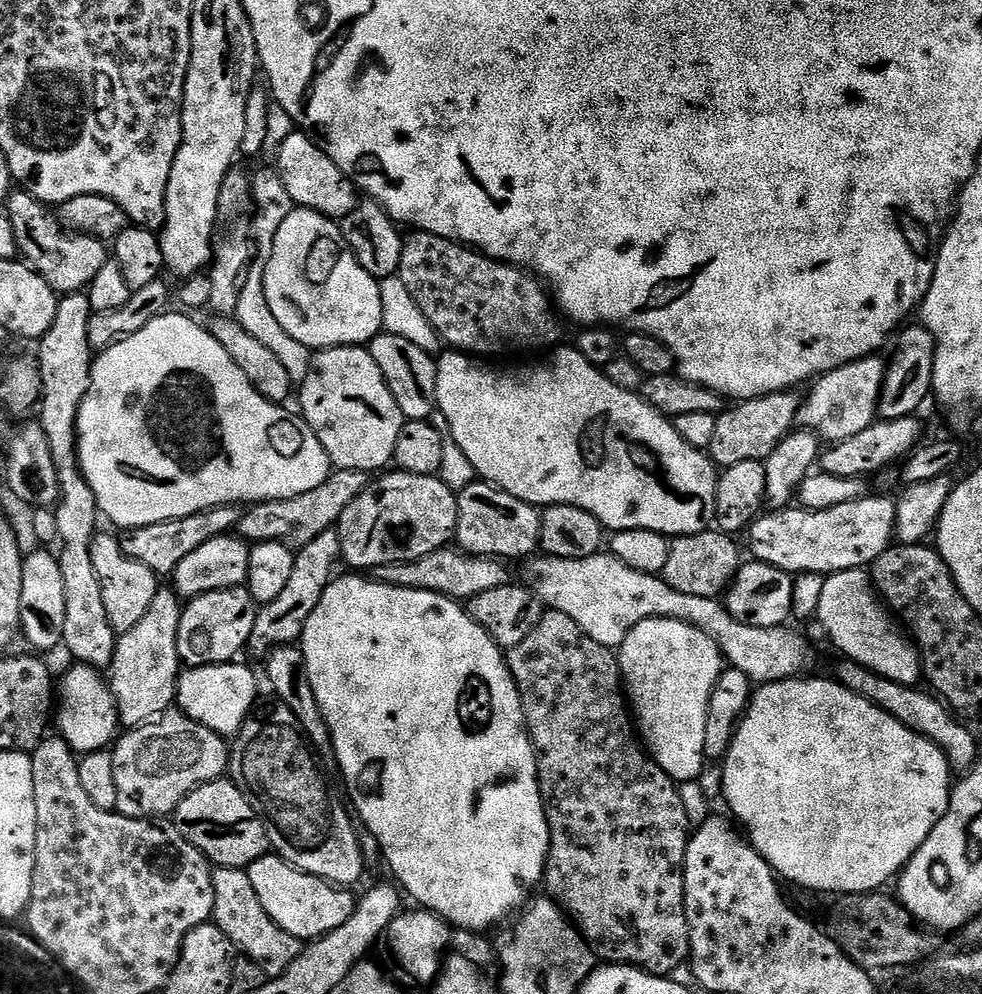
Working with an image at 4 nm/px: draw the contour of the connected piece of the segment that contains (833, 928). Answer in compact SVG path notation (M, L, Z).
M875 891L841 895L828 916L827 936L859 968L869 970L900 968L903 964L916 964L919 960L935 957L938 952L937 937L917 927L893 897L892 901L890 897L880 895L884 894Z

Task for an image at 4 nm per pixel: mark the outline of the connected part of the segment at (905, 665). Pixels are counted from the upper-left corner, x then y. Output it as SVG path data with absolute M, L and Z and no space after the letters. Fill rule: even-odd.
M865 569L831 573L822 586L816 616L822 626L826 626L828 640L841 652L841 657L858 662L874 674L899 684L916 686L921 683L920 652L894 619L893 613L882 603L871 575Z

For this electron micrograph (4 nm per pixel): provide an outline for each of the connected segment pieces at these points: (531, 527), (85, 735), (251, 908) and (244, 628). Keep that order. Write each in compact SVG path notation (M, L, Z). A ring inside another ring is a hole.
M477 482L457 493L456 505L458 522L454 544L469 556L491 556L513 562L520 559L523 561L539 549L540 512L533 505L514 498L509 492L487 482Z
M76 666L76 669L66 673L64 681L61 684L59 681L58 684L58 707L54 712L54 724L55 727L56 724L60 727L60 739L65 740L77 754L107 749L117 735L116 704L112 701L111 691L106 690L105 681L104 684L100 681L100 676L99 671L87 666ZM79 684L84 688L76 688Z
M216 868L212 873L214 882L214 910L212 920L226 934L229 945L237 953L253 960L265 974L275 978L288 969L300 956L302 942L296 936L286 934L262 910L262 902L258 902L258 894L254 894L254 886L250 886L250 878L243 868Z
M247 587L214 590L210 594L202 594L187 601L183 605L178 622L178 654L180 655L181 665L188 668L201 668L211 664L227 664L235 661L239 657L236 655L243 648L249 647L257 611L257 602L249 594Z

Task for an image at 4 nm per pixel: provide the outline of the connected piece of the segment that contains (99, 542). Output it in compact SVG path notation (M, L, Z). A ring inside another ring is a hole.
M104 531L93 538L90 558L94 558L94 574L98 574L98 586L102 586L102 602L106 606L106 618L110 618L110 626L117 634L134 630L134 626L138 626L138 621L146 615L146 610L150 610L150 602L154 602L158 587L156 572L150 570L150 566L142 566L142 562L127 556L119 539Z

